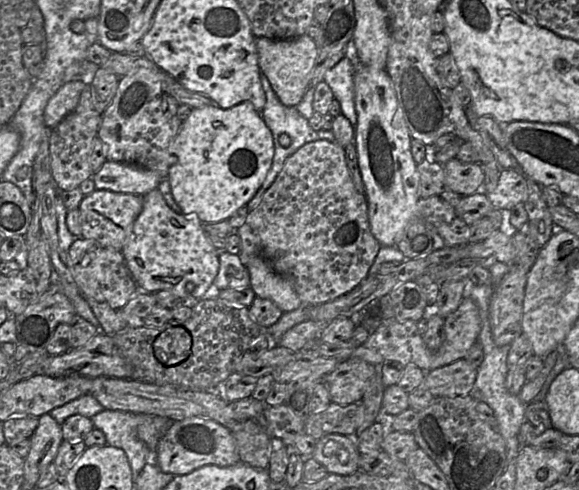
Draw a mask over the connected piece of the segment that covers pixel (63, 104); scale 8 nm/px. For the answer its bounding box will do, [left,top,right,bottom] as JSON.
[44,80,86,128]

